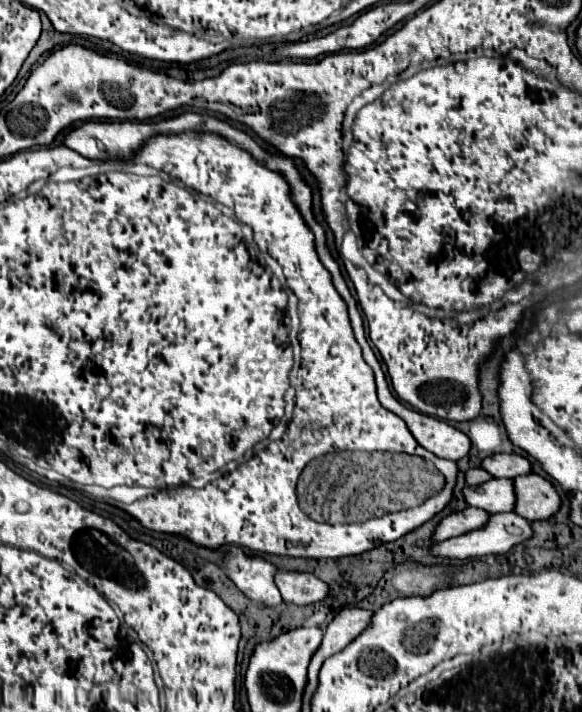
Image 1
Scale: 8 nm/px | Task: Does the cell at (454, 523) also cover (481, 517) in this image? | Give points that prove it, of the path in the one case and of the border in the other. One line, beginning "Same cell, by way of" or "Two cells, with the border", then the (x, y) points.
Same cell, by way of (467, 522)

